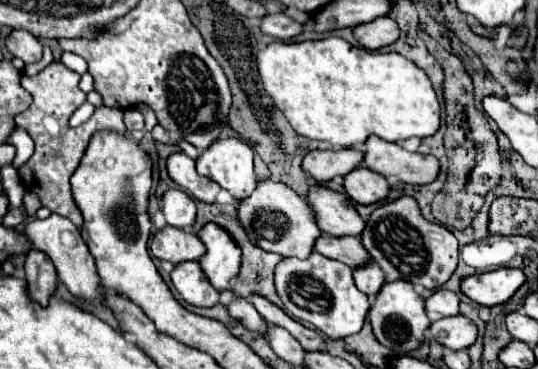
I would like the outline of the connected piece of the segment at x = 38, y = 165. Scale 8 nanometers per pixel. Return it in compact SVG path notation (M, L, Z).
M60 62L48 64L36 76L24 74L22 86L32 94L34 102L28 110L16 116L16 126L24 128L36 144L32 158L18 168L18 174L22 174L20 176L22 184L26 186L28 192L32 192L40 198L42 206L50 208L52 212L56 212L60 216L66 216L72 224L76 224L76 228L82 228L82 214L80 214L76 202L72 198L72 192L70 192L70 176L78 168L94 132L112 130L118 134L126 134L126 126L122 120L120 108L103 106L96 108L88 122L70 128L68 120L70 120L72 112L84 104L84 92L78 88L78 82L80 82L80 74L68 70Z

